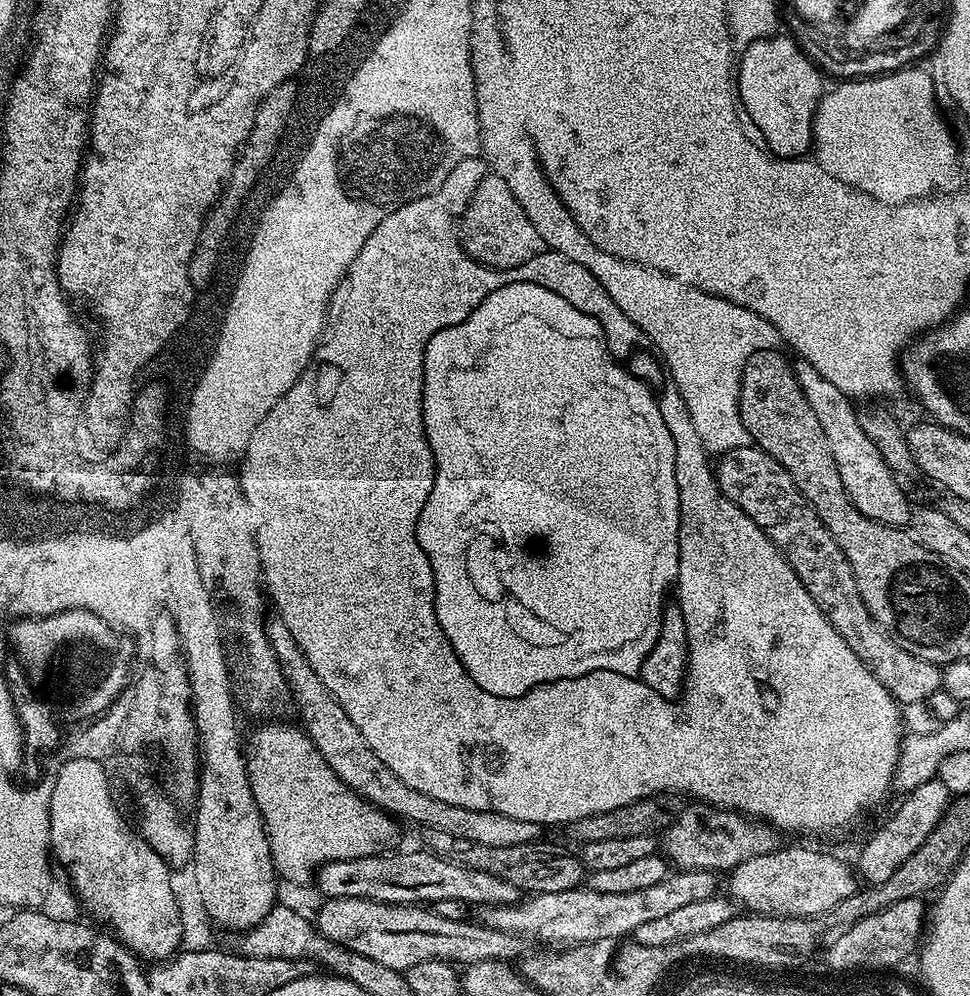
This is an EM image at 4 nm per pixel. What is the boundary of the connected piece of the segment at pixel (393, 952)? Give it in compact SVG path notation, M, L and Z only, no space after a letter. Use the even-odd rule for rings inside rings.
M347 896L346 898L328 898L323 901L324 905L321 906L320 909L317 910L316 916L314 915L314 923L316 925L316 930L319 935L326 937L330 942L334 942L338 946L342 946L343 948L347 948L349 952L357 952L358 954L362 954L366 958L370 958L374 962L378 962L382 966L390 966L391 969L394 969L396 972L405 973L409 969L413 968L420 962L430 961L430 960L447 960L452 964L459 964L460 962L462 966L467 966L470 964L474 964L479 962L480 960L487 959L499 959L501 961L509 961L513 959L512 955L512 944L508 944L510 939L512 938L509 935L503 935L503 933L494 931L487 926L483 926L481 924L472 924L470 920L454 920L454 919L446 919L442 918L438 915L434 910L428 909L424 906L419 905L402 905L402 904L380 904L376 900L359 900L358 898L350 898Z

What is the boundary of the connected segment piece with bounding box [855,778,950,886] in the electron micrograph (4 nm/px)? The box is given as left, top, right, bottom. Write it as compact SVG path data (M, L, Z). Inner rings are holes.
M937 778L918 786L912 792L903 793L901 800L904 801L893 810L892 817L865 842L856 860L859 879L861 876L865 885L879 886L886 882L886 878L890 878L890 874L894 874L894 870L898 870L898 866L902 866L902 862L906 862L906 858L910 858L914 850L918 850L918 846L930 838L930 830L938 826L942 814L948 809L950 793Z

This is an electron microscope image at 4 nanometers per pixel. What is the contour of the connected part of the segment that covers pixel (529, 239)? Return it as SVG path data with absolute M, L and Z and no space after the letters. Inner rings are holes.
M484 176L460 219L461 244L477 264L500 271L520 268L548 250L526 212L501 176Z

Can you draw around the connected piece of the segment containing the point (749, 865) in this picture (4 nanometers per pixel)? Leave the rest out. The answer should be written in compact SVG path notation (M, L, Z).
M780 846L774 852L755 856L731 869L726 876L726 892L741 909L758 916L780 916L783 920L824 918L838 902L850 898L854 872L849 868L828 852Z

